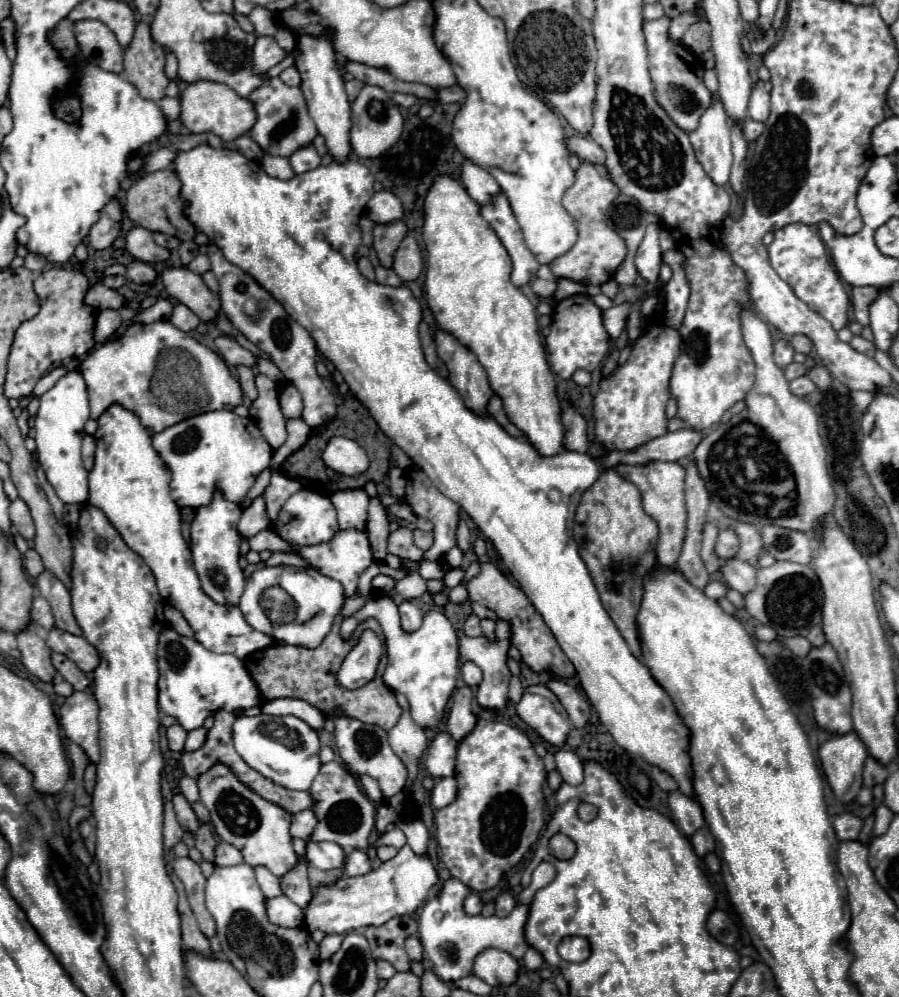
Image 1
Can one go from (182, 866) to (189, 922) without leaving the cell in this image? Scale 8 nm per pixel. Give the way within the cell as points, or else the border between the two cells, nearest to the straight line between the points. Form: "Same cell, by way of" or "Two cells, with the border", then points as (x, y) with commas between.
Two cells, with the border (170, 861), (176, 876), (180, 878), (184, 885), (190, 908), (198, 921), (200, 930), (209, 939)

